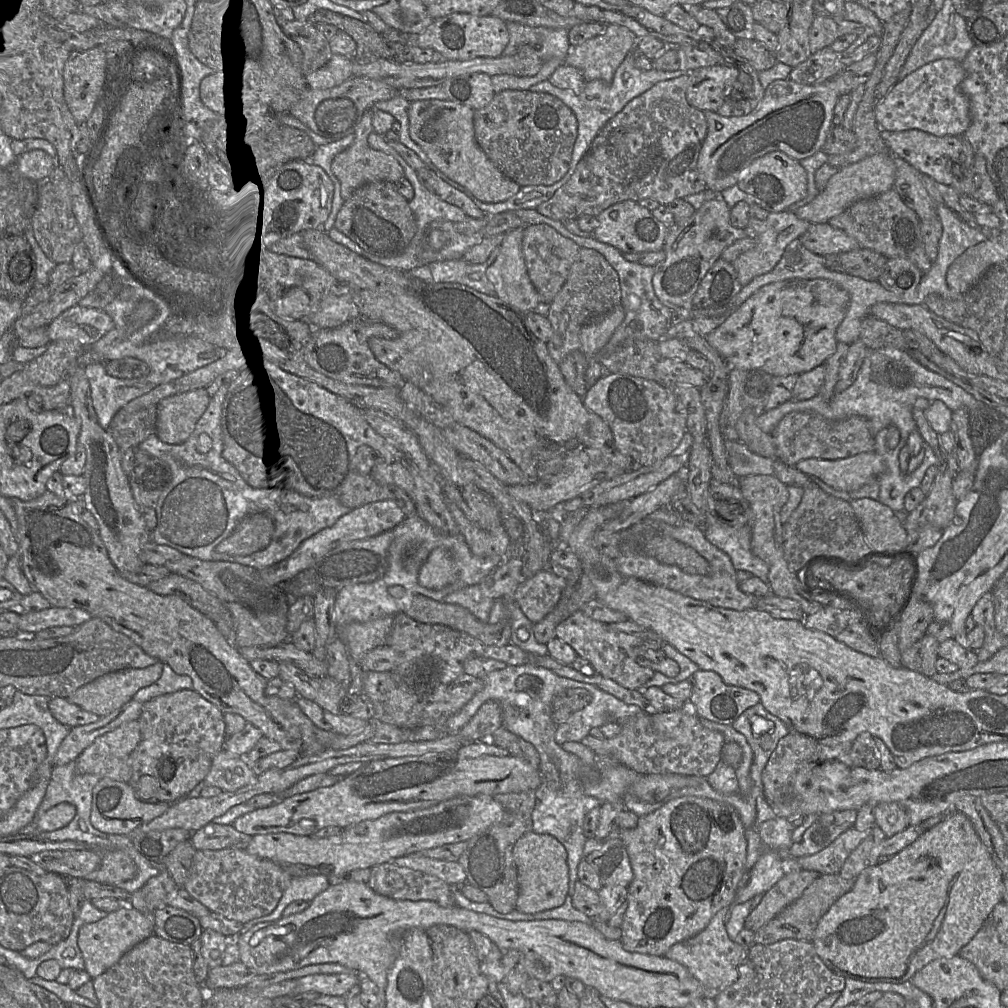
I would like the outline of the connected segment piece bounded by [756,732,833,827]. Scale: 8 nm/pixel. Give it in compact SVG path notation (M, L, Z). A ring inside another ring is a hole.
M789 732L781 738L762 772L763 794L756 799L756 827L777 817L764 798L768 803L788 802L794 797L793 786L798 769L802 765L827 761L826 756L831 755L832 751L830 746L821 745L816 740L797 732Z

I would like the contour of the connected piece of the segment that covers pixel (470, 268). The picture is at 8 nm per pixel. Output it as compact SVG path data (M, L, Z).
M496 247L488 259L482 264L472 264L465 260L447 260L429 264L436 283L459 283L486 295L495 296L493 284L489 281L486 271L500 254Z

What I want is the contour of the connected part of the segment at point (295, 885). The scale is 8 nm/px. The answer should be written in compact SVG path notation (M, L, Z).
M307 875L294 877L283 892L276 908L268 915L254 918L248 921L245 928L250 928L258 923L271 922L282 917L284 909L294 901L305 901L310 903L318 894L329 887L327 876Z

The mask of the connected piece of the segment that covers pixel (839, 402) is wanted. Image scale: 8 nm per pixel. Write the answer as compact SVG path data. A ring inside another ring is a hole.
M882 347L867 349L853 384L841 393L834 394L829 401L823 400L818 394L808 400L788 400L776 408L759 412L756 425L763 432L771 434L781 419L793 411L812 412L829 420L861 416L867 420L869 430L874 437L882 428L895 425L900 432L897 448L903 448L907 444L910 433L917 429L912 409L915 400L919 397L926 398L930 402L940 400L951 411L965 408L971 415L979 410L992 410L954 382L922 366L907 351Z

